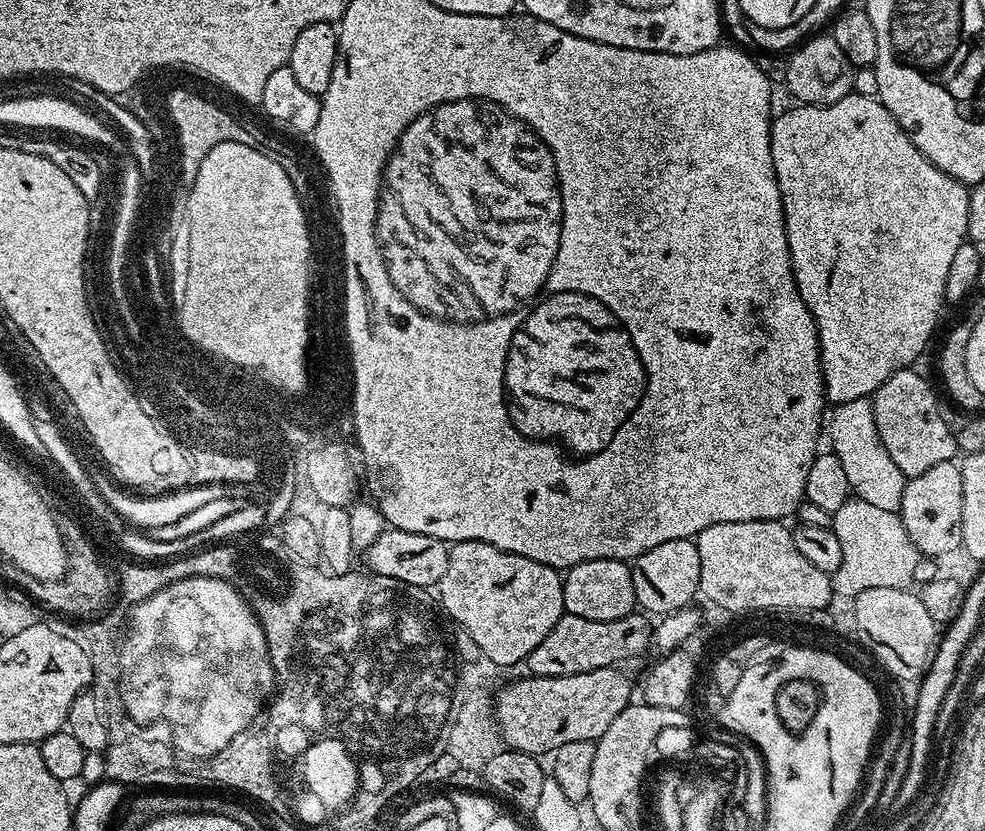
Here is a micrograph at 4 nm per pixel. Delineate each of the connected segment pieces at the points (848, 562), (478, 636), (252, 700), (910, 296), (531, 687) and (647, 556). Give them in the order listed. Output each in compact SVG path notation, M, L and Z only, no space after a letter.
M850 496L842 504L841 509L833 513L832 527L841 543L842 563L836 572L831 573L832 591L837 597L848 596L854 598L862 594L862 590L874 590L876 586L887 588L908 588L914 578L914 569L920 553L910 540L906 532L905 524L902 523L899 513L879 509L865 499Z
M458 540L449 547L446 574L440 579L439 592L439 607L443 611L445 608L449 618L457 620L459 627L478 642L479 649L500 666L527 661L534 646L538 646L538 642L542 642L566 614L564 581L557 569L534 562L534 558L522 558L522 554L498 550L498 546L490 546L490 542L481 540Z
M196 576L182 578L181 581L165 586L131 609L132 620L130 616L126 639L123 641L123 664L118 669L118 675L124 683L124 708L128 711L129 718L136 724L156 724L159 720L165 720L170 727L176 728L174 744L193 756L212 756L223 750L236 734L248 727L260 715L276 688L276 671L272 669L272 659L268 653L268 643L262 626L256 620L251 603L245 597L243 600L228 584L231 583L224 578Z
M854 90L846 98L842 98L833 104L800 104L792 106L789 112L784 112L775 117L772 121L772 133L770 134L770 154L774 162L774 174L778 182L778 190L782 194L782 210L784 211L784 221L786 222L786 242L790 246L790 262L794 270L794 278L798 286L798 292L802 298L802 302L806 302L806 306L810 310L810 314L816 323L818 330L818 342L820 343L820 373L824 379L824 394L829 405L835 406L842 402L854 402L854 398L862 398L863 396L871 397L883 386L886 381L898 374L904 368L912 368L915 360L924 352L924 347L932 340L932 335L936 332L936 323L940 320L940 311L946 308L944 291L946 290L946 274L950 274L950 261L954 258L958 246L966 243L967 232L967 210L969 189L960 181L950 178L950 174L946 174L942 170L938 170L938 166L934 166L925 156L918 150L918 146L914 146L912 137L902 130L902 126L890 114L890 110L886 110L886 106L881 104L875 95L859 96L859 91Z
M613 666L569 676L528 674L525 680L505 683L501 693L494 697L499 739L509 749L528 752L537 758L543 757L543 752L551 754L558 746L566 746L566 742L599 740L634 696L634 684L632 688L631 682L620 671L619 667Z
M695 539L662 542L662 546L654 546L654 550L646 550L636 557L631 561L630 567L636 602L645 613L676 612L680 608L688 608L691 600L697 599L700 591L700 567Z

